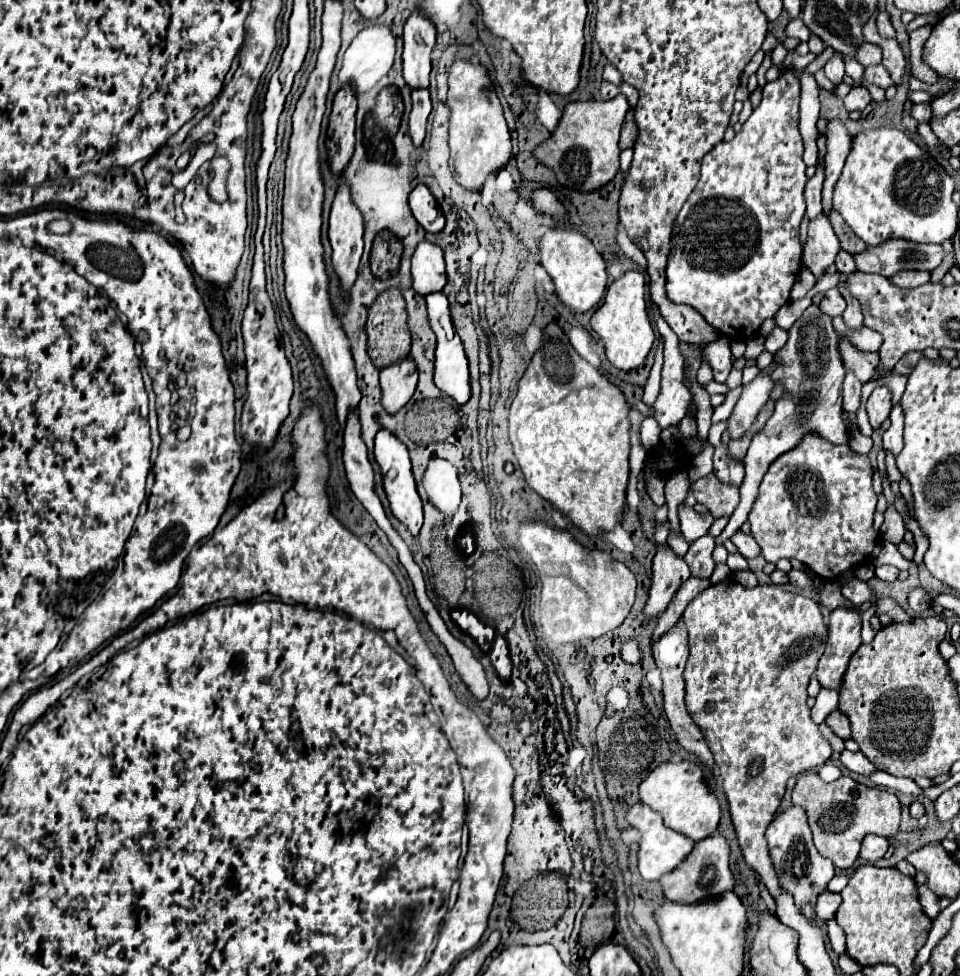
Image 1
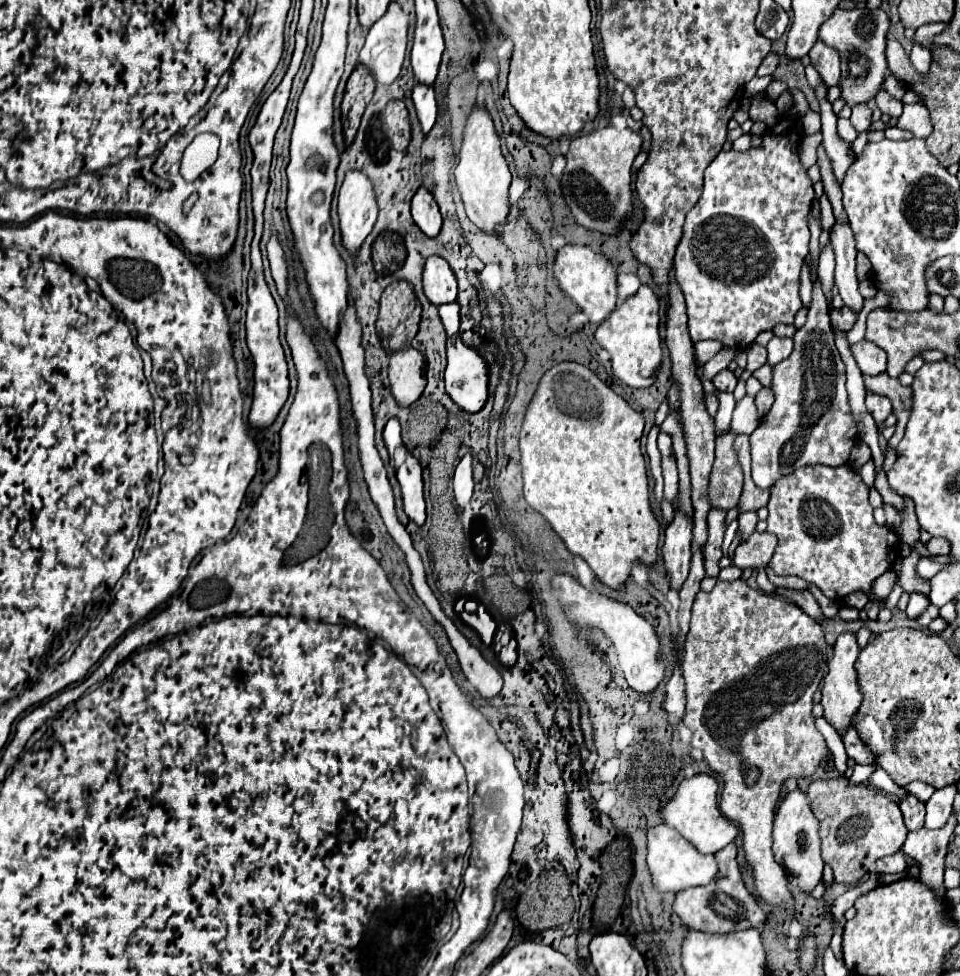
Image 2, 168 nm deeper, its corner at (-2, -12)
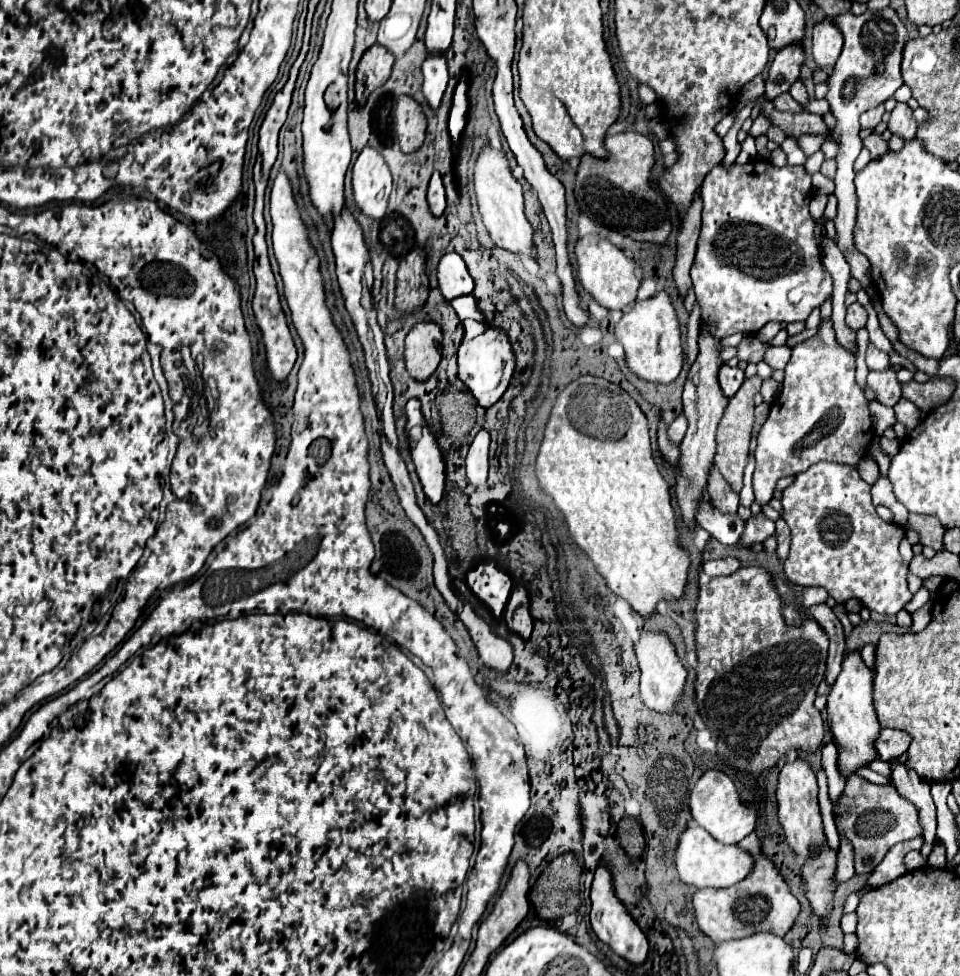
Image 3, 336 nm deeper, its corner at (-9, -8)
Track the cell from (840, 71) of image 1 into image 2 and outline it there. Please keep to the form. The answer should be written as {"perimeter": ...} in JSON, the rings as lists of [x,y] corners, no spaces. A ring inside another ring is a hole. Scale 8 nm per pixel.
{"perimeter":[[[817,41],[813,45],[813,49],[809,51],[809,57],[811,57],[813,67],[819,71],[819,75],[827,83],[827,87],[839,85],[839,81],[841,81],[841,75],[839,75],[839,57],[837,57],[835,49],[831,49],[825,43]]]}

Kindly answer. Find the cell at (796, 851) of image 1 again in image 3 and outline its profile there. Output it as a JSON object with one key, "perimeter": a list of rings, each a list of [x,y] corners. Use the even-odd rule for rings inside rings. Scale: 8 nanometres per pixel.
{"perimeter":[[[798,757],[796,761],[786,761],[784,767],[780,769],[778,787],[776,787],[776,799],[778,799],[780,825],[782,825],[784,833],[786,833],[788,845],[796,851],[798,857],[806,859],[810,855],[810,845],[822,843],[826,837],[824,837],[820,805],[818,805],[816,775],[814,775],[812,767],[802,757]]]}

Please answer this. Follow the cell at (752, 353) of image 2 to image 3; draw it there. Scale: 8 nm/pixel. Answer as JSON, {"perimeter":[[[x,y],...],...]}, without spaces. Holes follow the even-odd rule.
{"perimeter":[[[782,345],[782,347],[768,347],[764,361],[772,367],[772,369],[784,369],[786,363],[790,359],[790,347]]]}

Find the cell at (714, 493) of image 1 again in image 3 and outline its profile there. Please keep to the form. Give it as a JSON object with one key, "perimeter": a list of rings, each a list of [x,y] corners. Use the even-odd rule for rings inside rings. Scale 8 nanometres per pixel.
{"perimeter":[[[758,375],[746,379],[742,383],[742,387],[738,389],[738,393],[730,399],[730,403],[722,415],[722,421],[718,425],[718,435],[716,435],[718,451],[716,451],[714,465],[720,469],[724,479],[728,479],[728,483],[734,487],[736,493],[740,493],[740,489],[742,489],[742,471],[744,471],[746,457],[748,457],[750,431],[754,425],[754,395],[760,391],[760,385],[762,385],[762,379]]]}

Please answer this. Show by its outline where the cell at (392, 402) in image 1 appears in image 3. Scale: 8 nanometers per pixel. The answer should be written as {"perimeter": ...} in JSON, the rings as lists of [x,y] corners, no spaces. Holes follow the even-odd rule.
{"perimeter":[[[434,321],[416,323],[406,335],[406,367],[418,381],[428,379],[440,363],[442,329]]]}

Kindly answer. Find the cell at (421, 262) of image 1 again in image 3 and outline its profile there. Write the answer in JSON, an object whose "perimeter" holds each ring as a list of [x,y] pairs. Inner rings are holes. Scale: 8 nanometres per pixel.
{"perimeter":[[[446,253],[438,265],[438,285],[444,299],[452,301],[474,291],[474,279],[470,277],[464,259],[458,253]]]}

